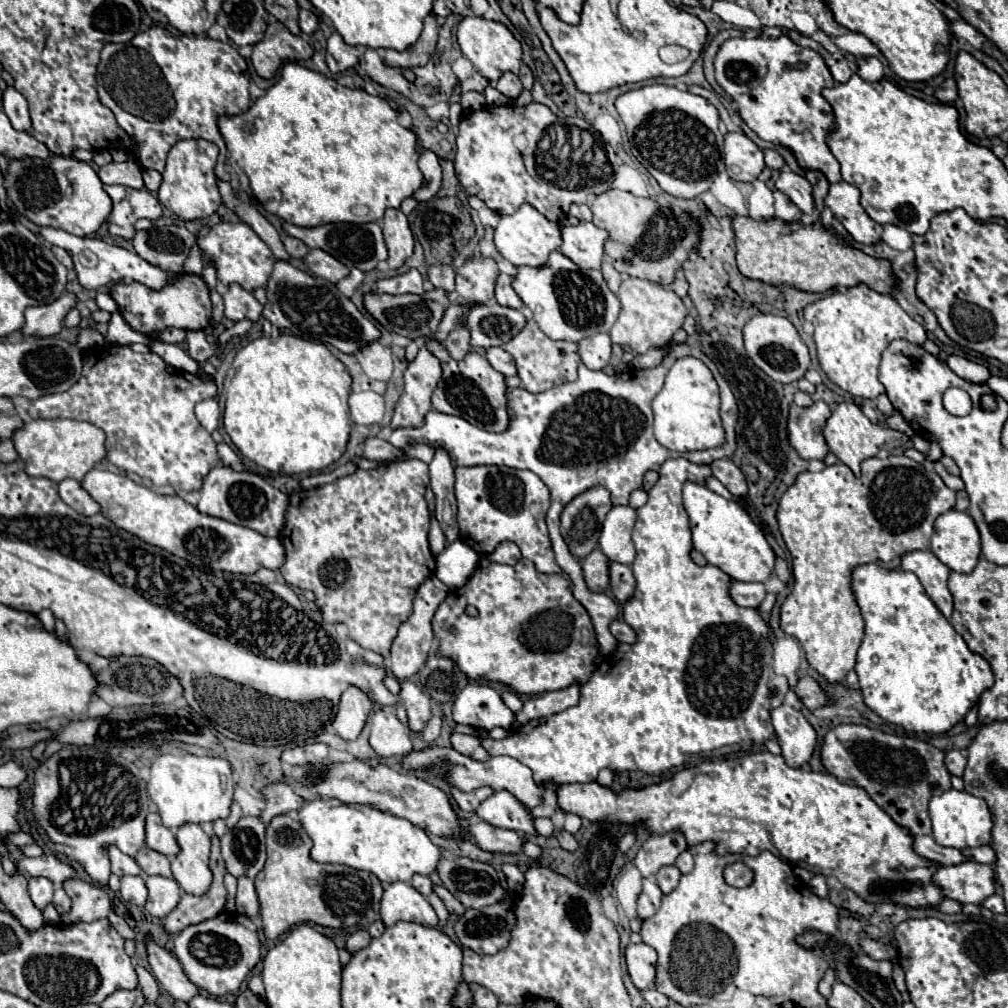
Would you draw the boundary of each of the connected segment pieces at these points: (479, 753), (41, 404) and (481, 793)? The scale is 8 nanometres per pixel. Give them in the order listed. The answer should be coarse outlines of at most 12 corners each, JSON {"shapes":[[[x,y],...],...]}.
{"shapes":[[[463,733],[451,735],[451,747],[475,761],[487,761],[481,739]],[[105,343],[29,405],[89,421],[105,461],[175,491],[219,465],[213,381]],[[449,785],[459,809],[473,813],[493,789],[479,787],[469,793]]]}

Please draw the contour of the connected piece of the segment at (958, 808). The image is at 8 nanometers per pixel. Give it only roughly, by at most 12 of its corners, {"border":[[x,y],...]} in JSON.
{"border":[[949,789],[929,801],[943,847],[991,843],[983,799]]}

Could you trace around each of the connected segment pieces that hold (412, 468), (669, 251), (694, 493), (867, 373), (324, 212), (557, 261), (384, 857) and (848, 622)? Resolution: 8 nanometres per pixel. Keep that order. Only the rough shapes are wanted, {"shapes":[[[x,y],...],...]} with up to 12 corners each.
{"shapes":[[[429,467],[289,495],[283,579],[389,657],[421,585]],[[609,189],[591,203],[619,273],[669,285],[701,243],[649,197]],[[683,485],[693,547],[737,581],[767,581],[775,553],[735,501]],[[865,285],[805,307],[827,379],[877,399],[881,353],[927,331]],[[285,63],[219,117],[229,165],[297,227],[421,187],[389,101]],[[559,251],[511,287],[549,339],[609,333],[621,303]],[[313,799],[299,823],[311,859],[405,881],[441,849],[367,805]],[[931,465],[799,473],[777,523],[779,625],[843,683],[863,635],[851,571],[929,549],[955,505]]]}

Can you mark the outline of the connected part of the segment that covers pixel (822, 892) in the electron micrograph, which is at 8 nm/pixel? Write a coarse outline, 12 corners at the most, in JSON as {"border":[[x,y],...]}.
{"border":[[813,875],[809,881],[811,891],[825,899],[827,879],[823,875]]}

